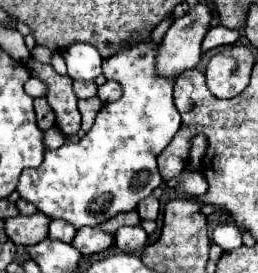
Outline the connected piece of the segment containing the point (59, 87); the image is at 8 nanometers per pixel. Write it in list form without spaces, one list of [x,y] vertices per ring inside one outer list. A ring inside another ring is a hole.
[[[29,60],[27,70],[33,78],[47,84],[47,102],[55,112],[55,126],[69,138],[81,128],[81,114],[77,110],[77,96],[73,96],[73,80],[57,74],[49,64]]]

